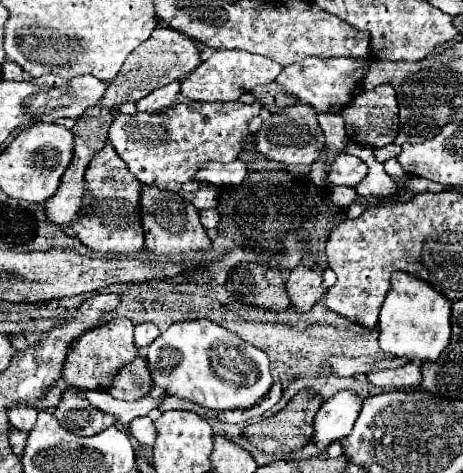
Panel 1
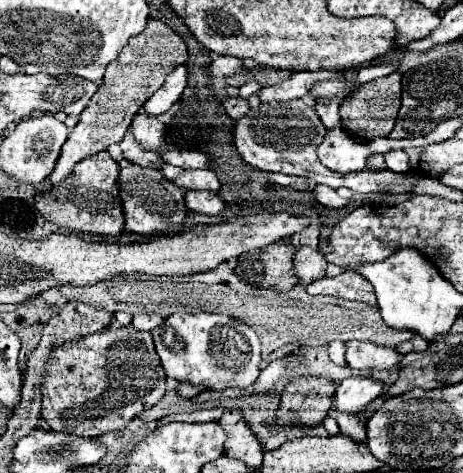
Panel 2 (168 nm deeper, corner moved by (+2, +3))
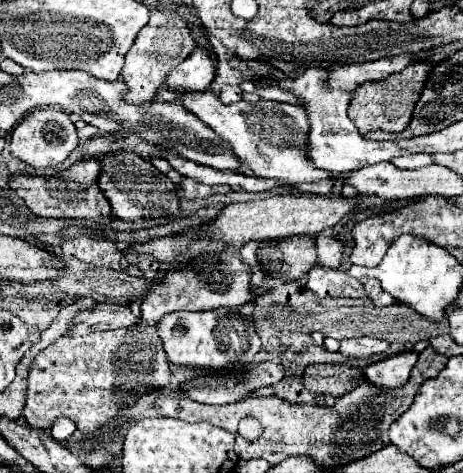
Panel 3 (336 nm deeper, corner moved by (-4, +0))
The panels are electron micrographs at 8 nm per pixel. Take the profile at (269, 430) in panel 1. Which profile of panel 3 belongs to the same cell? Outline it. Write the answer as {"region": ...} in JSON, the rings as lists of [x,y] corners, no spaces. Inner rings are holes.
{"region":[[[343,363],[309,365],[303,375],[303,385],[315,395],[331,393],[333,397],[341,397],[361,383],[361,373],[363,369]]]}

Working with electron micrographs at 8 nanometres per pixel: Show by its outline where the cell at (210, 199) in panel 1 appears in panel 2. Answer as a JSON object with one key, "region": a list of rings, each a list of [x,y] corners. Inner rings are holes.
{"region":[[[185,170],[185,174],[175,178],[173,182],[183,190],[195,190],[195,192],[201,192],[201,190],[217,192],[221,186],[213,170]]]}

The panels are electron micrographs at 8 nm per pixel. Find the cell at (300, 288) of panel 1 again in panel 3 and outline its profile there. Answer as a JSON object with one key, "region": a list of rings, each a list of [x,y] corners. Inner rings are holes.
{"region":[[[317,235],[317,259],[323,267],[339,267],[339,261],[343,257],[343,243],[337,237],[331,235]]]}

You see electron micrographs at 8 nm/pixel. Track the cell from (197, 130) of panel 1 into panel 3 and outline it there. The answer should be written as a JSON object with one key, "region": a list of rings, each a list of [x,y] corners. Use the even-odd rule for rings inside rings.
{"region":[[[397,55],[397,57],[383,57],[369,63],[351,63],[343,67],[333,67],[329,75],[329,85],[333,89],[347,89],[355,91],[365,81],[379,81],[389,77],[391,73],[397,73],[405,69],[409,63],[413,63],[411,55]]]}

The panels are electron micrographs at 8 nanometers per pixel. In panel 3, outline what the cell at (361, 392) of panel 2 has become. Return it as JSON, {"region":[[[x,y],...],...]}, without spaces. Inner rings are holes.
{"region":[[[405,349],[397,355],[375,361],[369,367],[365,367],[365,379],[379,389],[397,389],[407,383],[409,373],[417,363],[417,357],[419,357],[417,351]]]}

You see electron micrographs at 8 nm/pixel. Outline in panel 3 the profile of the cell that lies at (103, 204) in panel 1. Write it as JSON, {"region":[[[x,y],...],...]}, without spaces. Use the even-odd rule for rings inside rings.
{"region":[[[79,161],[69,169],[57,171],[53,175],[29,175],[29,173],[15,173],[9,179],[9,187],[25,201],[25,205],[39,217],[47,219],[91,219],[95,223],[111,223],[111,205],[97,187],[101,163]]]}

